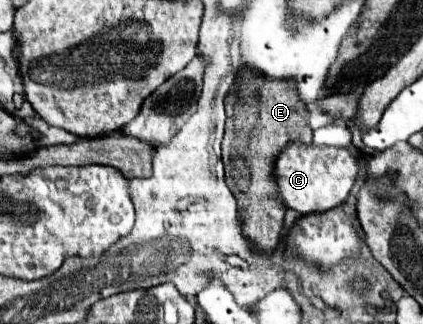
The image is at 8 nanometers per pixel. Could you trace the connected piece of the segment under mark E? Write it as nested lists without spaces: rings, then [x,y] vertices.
[[[242,70],[236,78],[230,96],[226,98],[226,134],[222,142],[222,160],[226,166],[226,184],[238,200],[238,208],[244,216],[244,232],[256,244],[258,250],[272,252],[284,234],[286,206],[276,196],[276,156],[290,142],[312,142],[312,130],[308,126],[306,104],[300,100],[296,88],[290,82],[268,80]]]

